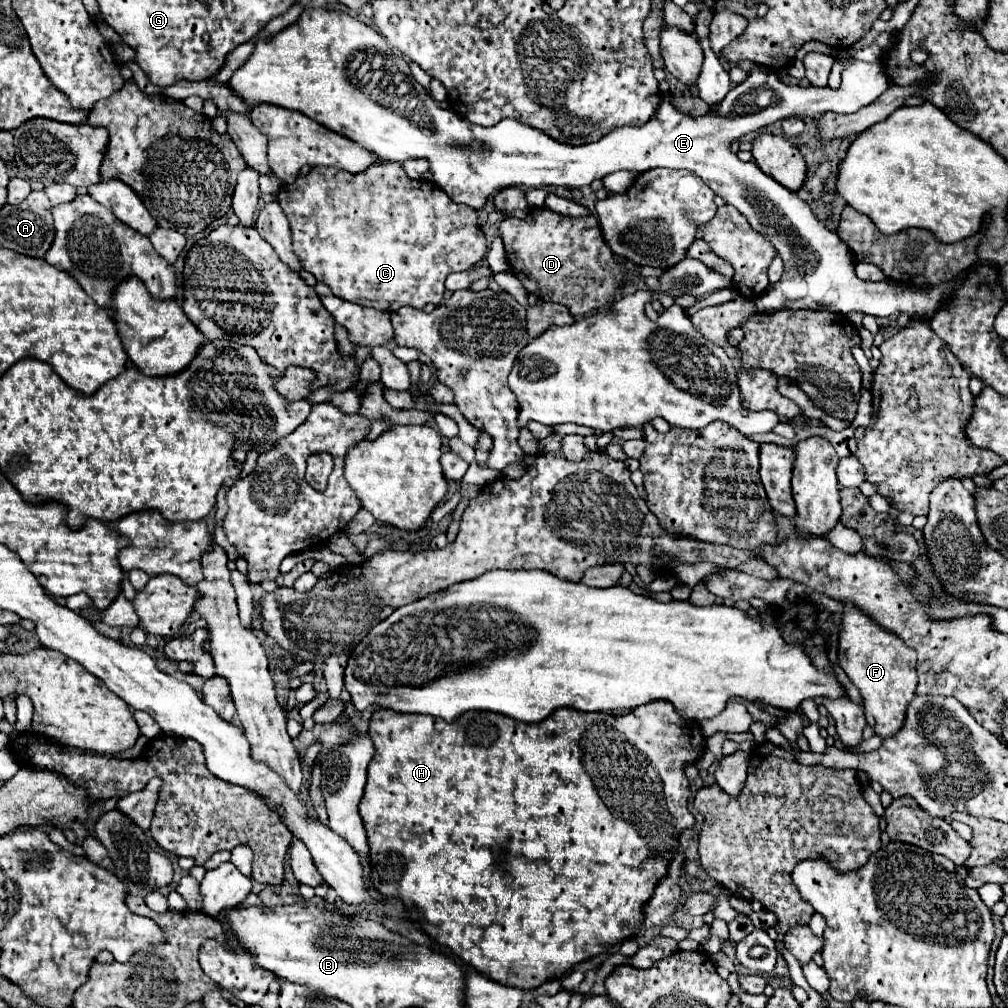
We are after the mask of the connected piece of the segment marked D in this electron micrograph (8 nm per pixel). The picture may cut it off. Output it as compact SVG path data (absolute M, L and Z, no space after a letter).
M545 206L531 208L523 220L505 218L499 226L499 232L505 244L507 262L513 274L525 286L525 290L535 294L543 302L557 302L557 304L567 306L573 316L591 314L593 310L599 310L611 304L619 286L625 284L625 270L621 264L615 262L613 252L609 252L609 246L605 244L601 230L599 230L599 222L593 214L583 216L583 218L571 218L571 216L561 216L557 212L551 212Z

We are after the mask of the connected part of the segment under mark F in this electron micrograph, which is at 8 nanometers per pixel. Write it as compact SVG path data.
M843 602L843 608L845 612L839 626L839 664L865 698L867 724L881 738L889 738L905 722L905 708L915 696L915 654L911 648L905 648L905 642L897 634L879 628L853 602Z

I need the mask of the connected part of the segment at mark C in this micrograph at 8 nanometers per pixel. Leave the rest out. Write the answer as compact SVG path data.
M387 162L387 164L377 164L373 168L367 168L365 172L359 174L349 174L349 172L341 172L335 168L325 168L325 166L315 166L311 168L311 172L307 176L299 176L297 182L287 184L279 190L277 200L285 212L285 216L289 218L289 226L291 226L291 240L293 240L293 252L299 258L301 266L311 272L317 282L323 282L331 288L331 292L337 298L355 302L359 306L367 306L367 308L375 308L375 310L383 310L383 312L397 312L403 306L411 306L411 308L423 308L425 304L433 302L439 304L443 300L445 294L445 278L451 272L465 272L471 266L475 266L479 260L483 260L485 252L487 252L487 240L483 230L479 228L479 220L477 220L477 212L465 204L453 204L453 200L449 200L449 196L445 196L445 192L441 192L441 188L433 186L431 182L419 182L419 180L409 180L403 166L399 162Z

